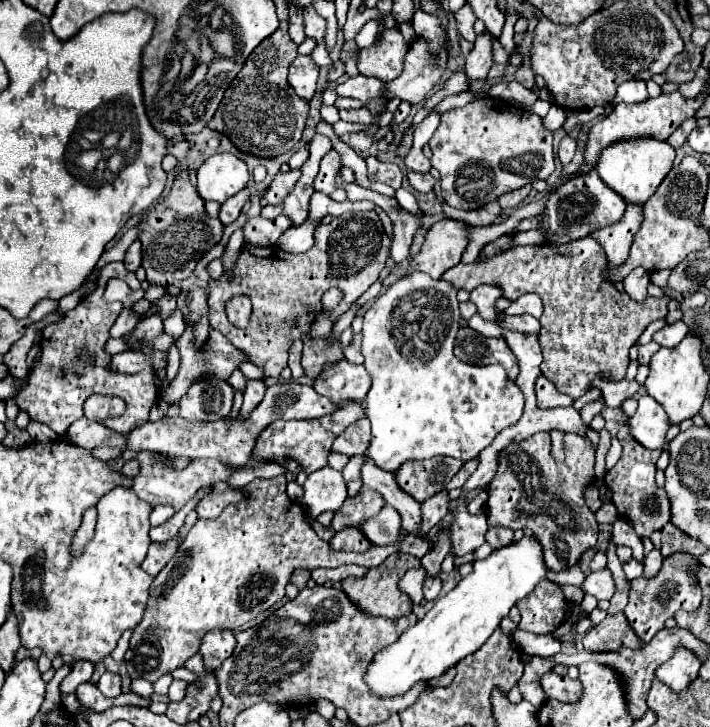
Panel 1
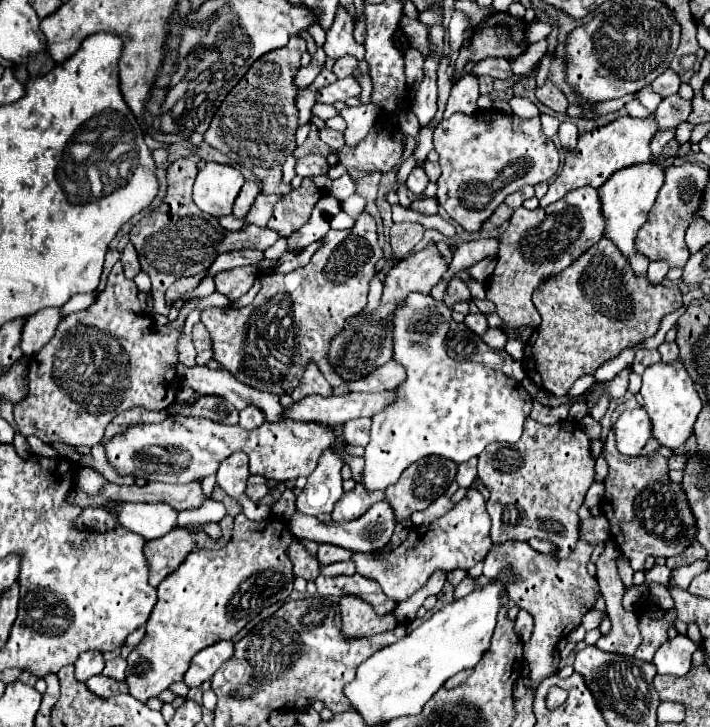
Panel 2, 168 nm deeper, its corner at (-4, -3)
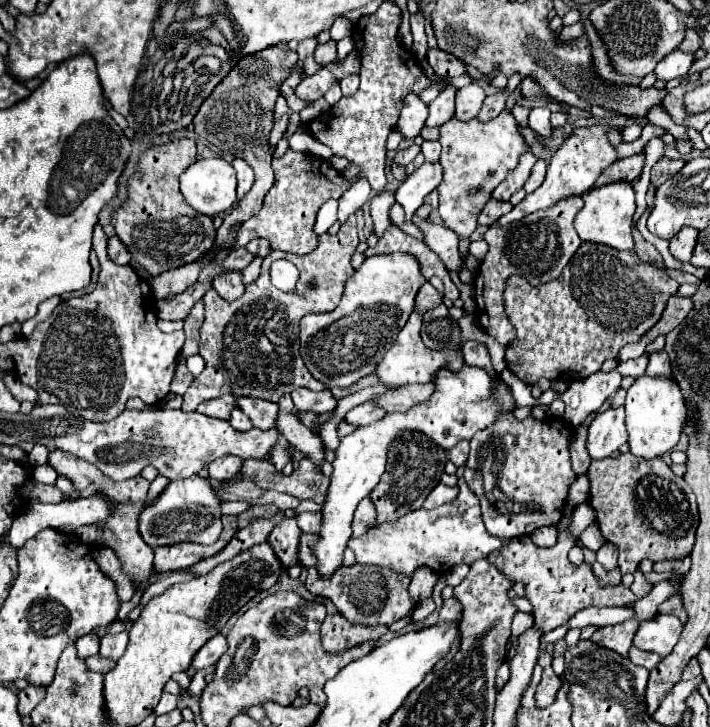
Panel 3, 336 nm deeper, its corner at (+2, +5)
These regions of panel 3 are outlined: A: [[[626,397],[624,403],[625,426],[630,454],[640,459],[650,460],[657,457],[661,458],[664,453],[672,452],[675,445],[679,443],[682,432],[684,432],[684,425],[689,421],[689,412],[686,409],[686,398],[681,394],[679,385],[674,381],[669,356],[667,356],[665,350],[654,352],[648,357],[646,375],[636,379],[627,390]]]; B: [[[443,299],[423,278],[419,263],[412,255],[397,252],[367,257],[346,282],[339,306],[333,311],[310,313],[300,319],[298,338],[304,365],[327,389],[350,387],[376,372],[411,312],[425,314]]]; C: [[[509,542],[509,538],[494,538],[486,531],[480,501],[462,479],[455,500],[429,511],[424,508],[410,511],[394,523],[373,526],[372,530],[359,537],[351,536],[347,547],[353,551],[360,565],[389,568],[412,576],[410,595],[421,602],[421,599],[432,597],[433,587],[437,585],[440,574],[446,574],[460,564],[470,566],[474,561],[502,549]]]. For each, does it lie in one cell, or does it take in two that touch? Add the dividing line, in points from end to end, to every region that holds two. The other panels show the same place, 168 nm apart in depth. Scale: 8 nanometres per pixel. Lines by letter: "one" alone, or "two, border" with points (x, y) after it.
A: two, border (646, 375), (652, 377), (666, 375), (673, 380)
B: two, border (426, 282), (416, 292), (413, 303), (414, 311)
C: two, border (439, 574), (432, 568), (422, 566), (412, 575)

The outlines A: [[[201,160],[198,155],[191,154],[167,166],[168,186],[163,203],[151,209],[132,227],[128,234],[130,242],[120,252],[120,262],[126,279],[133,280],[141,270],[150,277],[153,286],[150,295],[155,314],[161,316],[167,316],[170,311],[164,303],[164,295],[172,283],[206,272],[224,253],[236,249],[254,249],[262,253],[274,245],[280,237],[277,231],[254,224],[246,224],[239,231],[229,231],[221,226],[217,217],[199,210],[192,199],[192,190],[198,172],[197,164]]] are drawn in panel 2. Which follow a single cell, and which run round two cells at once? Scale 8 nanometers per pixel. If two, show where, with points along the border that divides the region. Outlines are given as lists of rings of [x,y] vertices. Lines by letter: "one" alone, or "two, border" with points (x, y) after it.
A: two, border (131, 242), (137, 253), (141, 269)

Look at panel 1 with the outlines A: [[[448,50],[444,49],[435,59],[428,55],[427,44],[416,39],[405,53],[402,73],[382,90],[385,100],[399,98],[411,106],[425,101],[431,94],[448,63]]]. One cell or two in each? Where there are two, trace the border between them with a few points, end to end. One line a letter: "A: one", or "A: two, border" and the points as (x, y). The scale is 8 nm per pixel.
A: one

